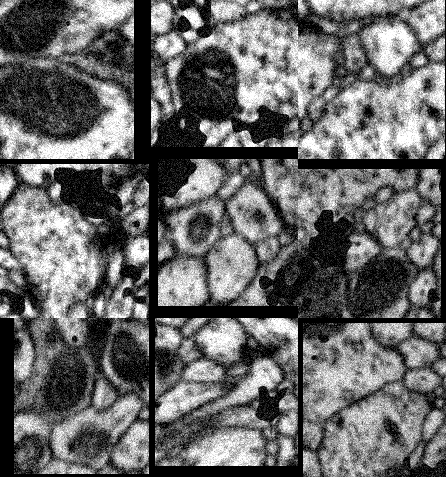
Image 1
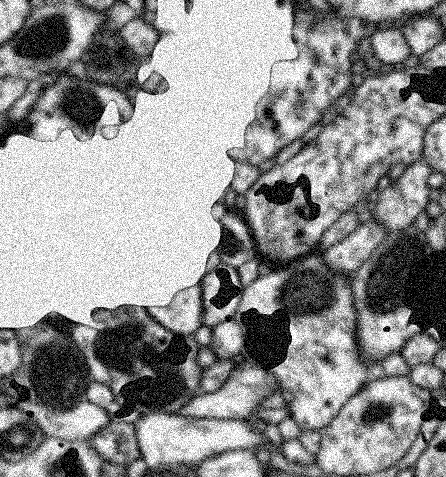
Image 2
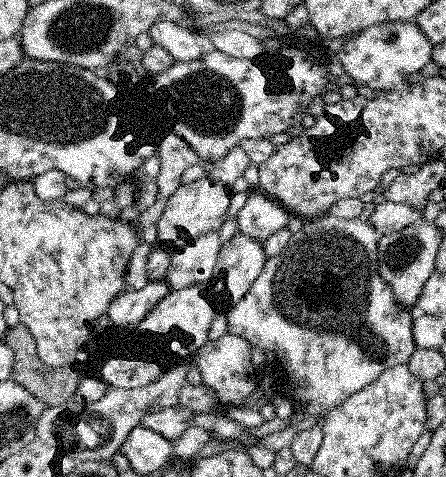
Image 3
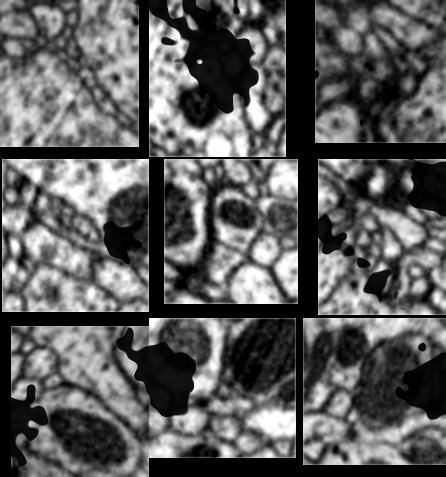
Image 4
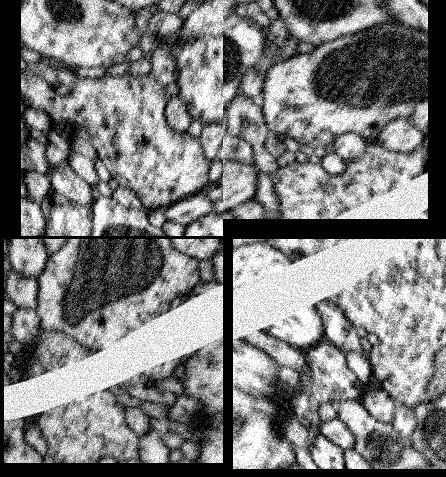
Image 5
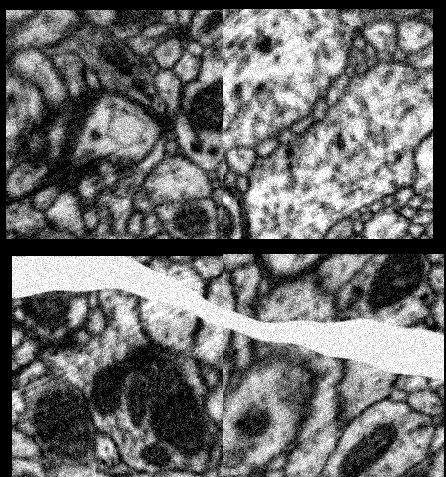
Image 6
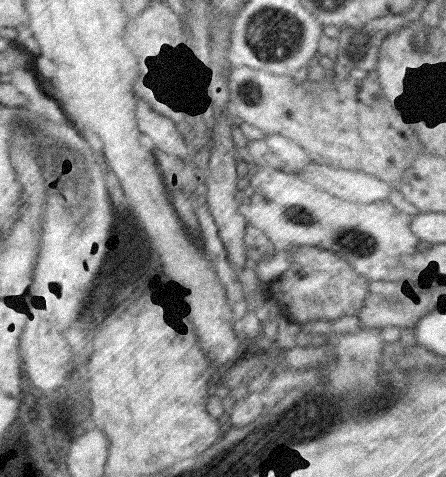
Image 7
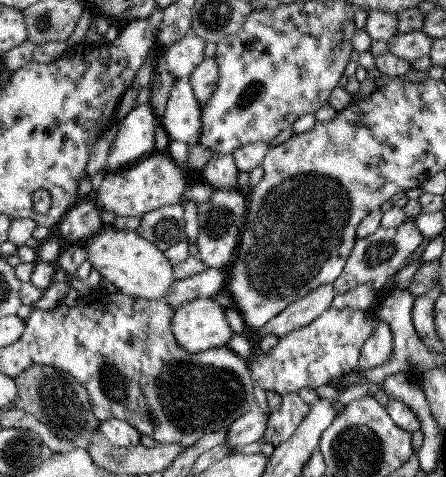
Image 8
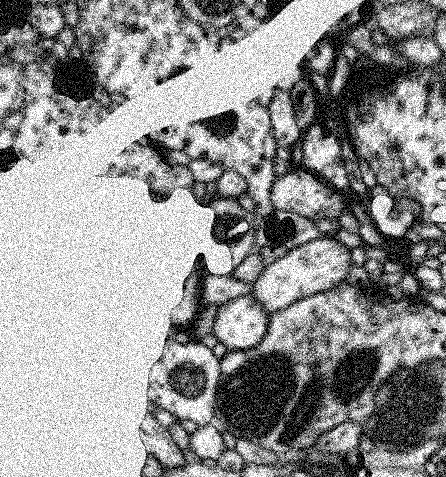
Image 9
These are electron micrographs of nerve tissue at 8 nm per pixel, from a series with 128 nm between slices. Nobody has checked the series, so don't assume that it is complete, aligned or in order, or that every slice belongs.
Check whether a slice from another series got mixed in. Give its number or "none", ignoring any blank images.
7

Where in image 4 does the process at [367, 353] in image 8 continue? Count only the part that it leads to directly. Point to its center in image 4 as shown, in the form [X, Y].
[39, 364]

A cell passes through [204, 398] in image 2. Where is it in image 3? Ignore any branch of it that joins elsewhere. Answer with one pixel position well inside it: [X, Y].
[171, 422]

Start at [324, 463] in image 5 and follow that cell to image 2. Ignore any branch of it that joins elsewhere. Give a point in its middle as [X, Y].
[120, 444]

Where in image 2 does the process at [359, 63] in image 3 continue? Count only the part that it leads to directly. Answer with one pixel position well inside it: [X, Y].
[390, 46]

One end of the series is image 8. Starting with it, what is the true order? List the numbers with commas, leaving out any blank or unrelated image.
8, 9, 4, 6, 2, 1, 3, 5

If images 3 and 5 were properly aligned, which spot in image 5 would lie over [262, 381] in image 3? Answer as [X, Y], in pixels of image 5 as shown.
[193, 367]

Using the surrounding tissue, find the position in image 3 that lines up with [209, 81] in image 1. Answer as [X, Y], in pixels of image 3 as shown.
[207, 106]

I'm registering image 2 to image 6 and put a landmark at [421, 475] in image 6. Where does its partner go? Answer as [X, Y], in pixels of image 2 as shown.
[417, 459]

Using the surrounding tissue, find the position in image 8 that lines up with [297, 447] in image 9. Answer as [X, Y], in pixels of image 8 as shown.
[150, 440]

